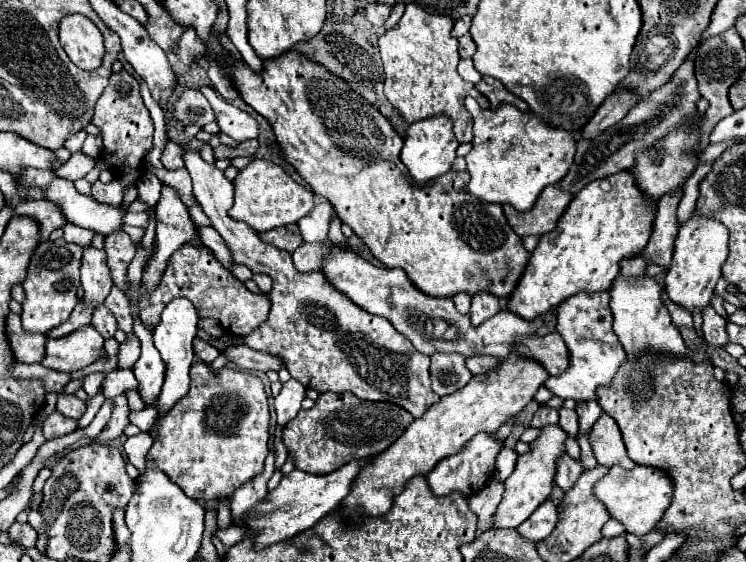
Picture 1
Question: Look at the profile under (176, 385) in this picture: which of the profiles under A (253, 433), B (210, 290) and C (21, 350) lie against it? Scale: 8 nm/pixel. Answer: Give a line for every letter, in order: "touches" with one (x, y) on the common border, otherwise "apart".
A: touches (177, 400)
B: touches (171, 301)
C: apart

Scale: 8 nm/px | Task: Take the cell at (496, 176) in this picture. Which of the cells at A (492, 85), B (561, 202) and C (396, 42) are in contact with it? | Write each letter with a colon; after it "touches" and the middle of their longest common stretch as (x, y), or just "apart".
A: touches (509, 104)
B: touches (532, 205)
C: touches (476, 100)

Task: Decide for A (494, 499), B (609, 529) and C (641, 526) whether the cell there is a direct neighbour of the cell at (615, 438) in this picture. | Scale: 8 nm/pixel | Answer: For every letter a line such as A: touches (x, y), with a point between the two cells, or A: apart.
A: apart
B: apart
C: touches (622, 467)

